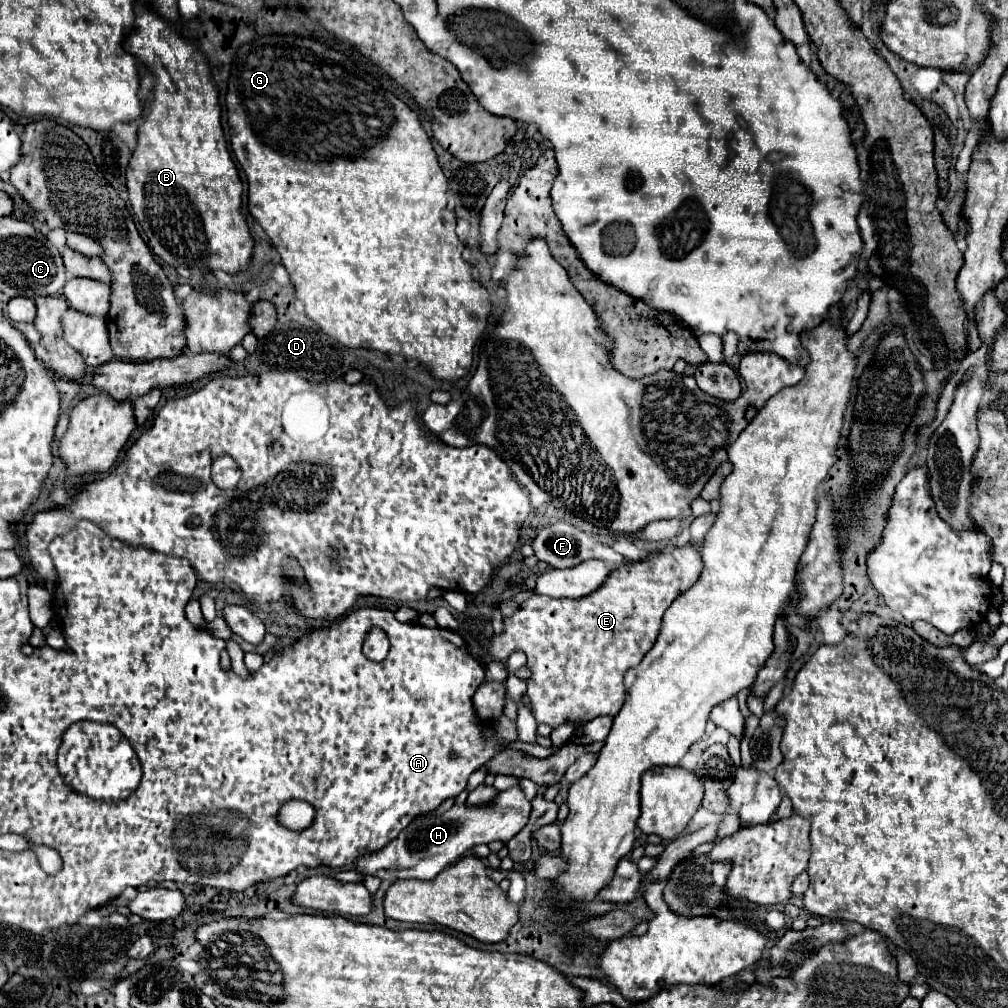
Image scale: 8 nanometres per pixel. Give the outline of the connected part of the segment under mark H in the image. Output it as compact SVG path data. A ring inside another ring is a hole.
M512 787L500 793L500 797L488 807L452 807L442 815L426 813L414 819L400 835L376 853L364 853L356 861L354 869L360 875L374 875L386 881L396 879L432 879L444 867L458 861L474 845L490 841L510 841L530 817L530 801L524 797L520 787Z

